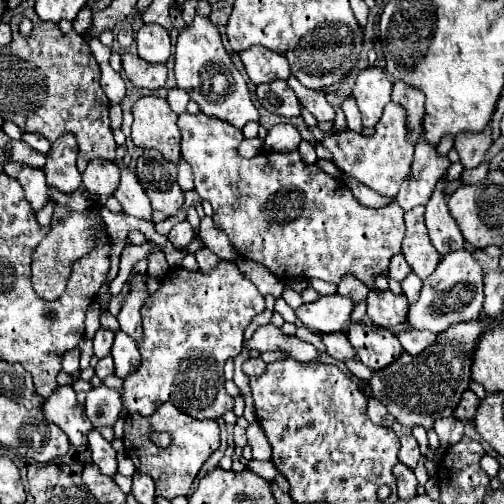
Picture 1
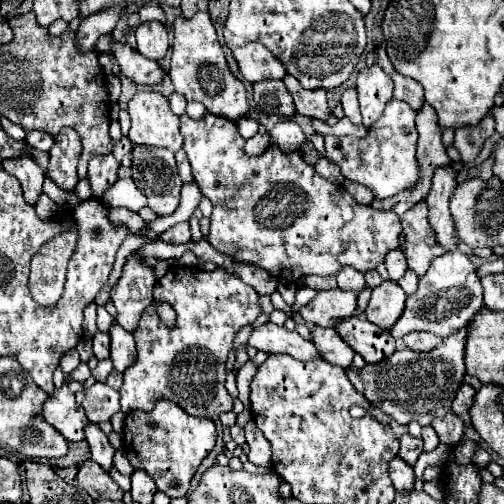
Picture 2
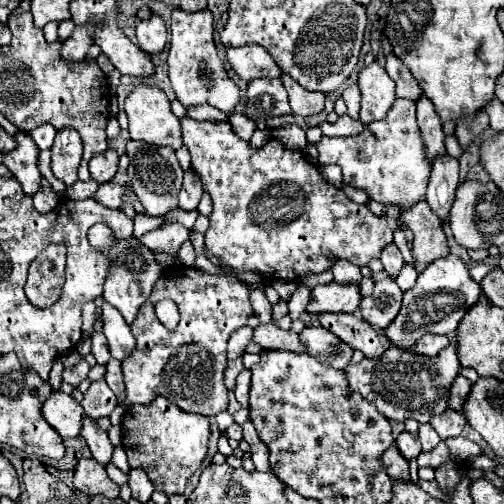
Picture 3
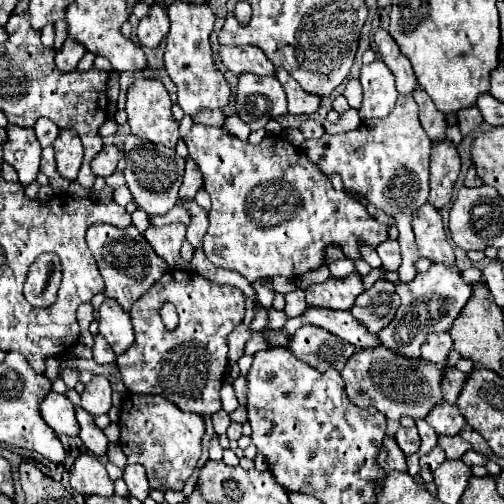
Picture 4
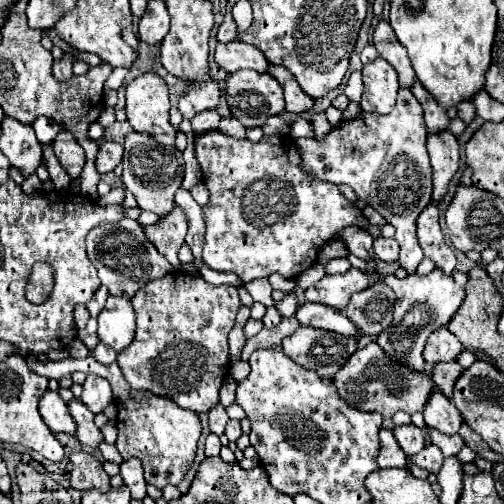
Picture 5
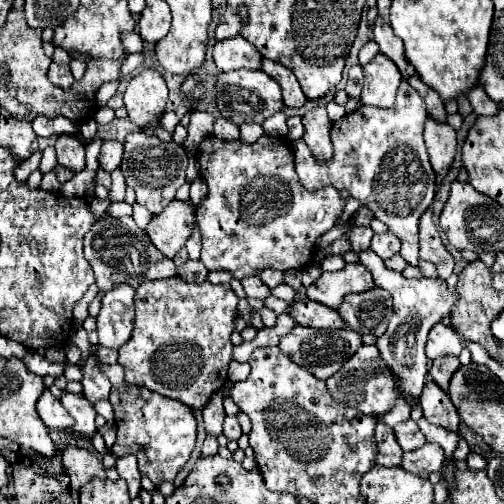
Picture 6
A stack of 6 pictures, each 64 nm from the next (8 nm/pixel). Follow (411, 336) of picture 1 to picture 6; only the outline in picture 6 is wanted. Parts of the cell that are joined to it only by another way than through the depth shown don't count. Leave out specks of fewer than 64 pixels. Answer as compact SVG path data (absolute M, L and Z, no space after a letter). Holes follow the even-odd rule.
M442 322L434 324L434 328L428 334L428 342L426 342L426 356L430 360L446 356L446 354L458 356L462 348L464 348L464 344L462 344L460 336L456 336L456 332L450 326L446 326Z

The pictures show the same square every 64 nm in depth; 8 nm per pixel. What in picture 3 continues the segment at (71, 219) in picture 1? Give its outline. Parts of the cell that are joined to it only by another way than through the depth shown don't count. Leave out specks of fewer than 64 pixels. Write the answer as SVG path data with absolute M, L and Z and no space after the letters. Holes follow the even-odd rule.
M48 246L40 252L28 270L28 280L24 286L26 298L36 308L52 306L64 284L64 248Z

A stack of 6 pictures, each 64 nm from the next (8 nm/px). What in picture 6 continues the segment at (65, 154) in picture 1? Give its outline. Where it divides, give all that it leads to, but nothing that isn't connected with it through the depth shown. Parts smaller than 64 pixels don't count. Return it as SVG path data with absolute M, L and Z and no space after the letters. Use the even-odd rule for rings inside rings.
M62 134L56 142L56 154L58 154L58 164L72 170L80 172L84 170L86 158L84 158L84 144L68 134Z

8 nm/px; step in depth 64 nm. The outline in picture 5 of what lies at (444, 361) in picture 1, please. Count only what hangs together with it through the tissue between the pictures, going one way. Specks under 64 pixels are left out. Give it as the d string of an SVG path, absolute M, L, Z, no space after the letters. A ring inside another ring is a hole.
M370 342L364 348L358 348L352 358L336 372L332 384L342 400L362 412L378 412L384 418L392 416L392 412L404 410L408 414L422 412L424 400L428 400L428 392L432 392L434 382L428 372L424 376L416 376L416 372L408 372L408 368L400 368L400 364L392 364L388 356L384 356L382 348L376 342Z

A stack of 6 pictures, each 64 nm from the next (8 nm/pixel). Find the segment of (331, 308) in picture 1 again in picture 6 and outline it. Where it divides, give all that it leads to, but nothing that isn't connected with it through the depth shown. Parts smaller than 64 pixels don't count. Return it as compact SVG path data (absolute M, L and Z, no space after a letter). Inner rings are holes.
M346 264L338 272L322 272L320 278L306 288L306 296L314 302L320 302L328 308L338 308L340 300L350 292L368 292L376 288L376 282L370 270L362 264Z

